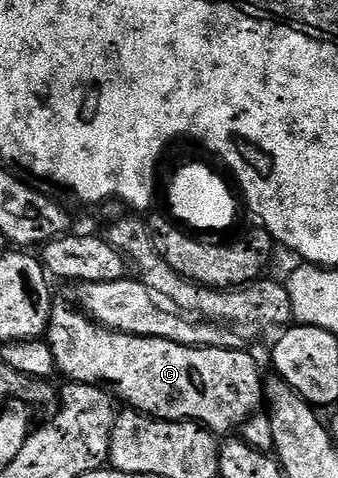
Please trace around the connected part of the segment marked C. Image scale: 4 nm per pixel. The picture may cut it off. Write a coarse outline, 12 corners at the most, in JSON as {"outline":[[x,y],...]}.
{"outline":[[54,303],[57,372],[130,409],[240,429],[265,398],[248,350],[116,332]]}

